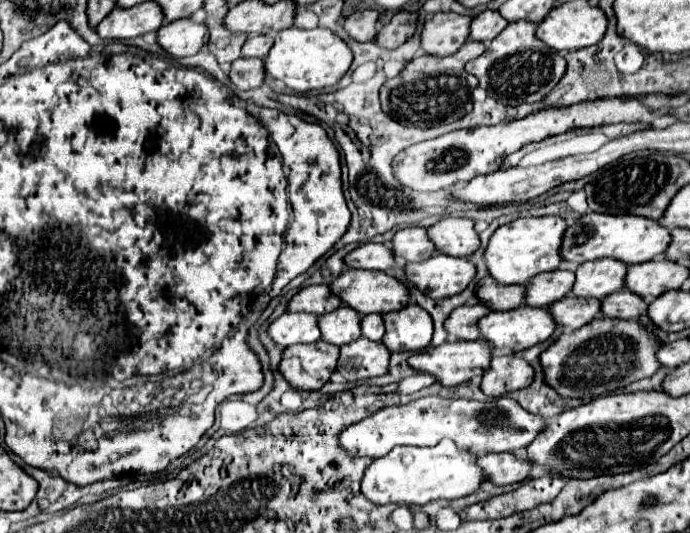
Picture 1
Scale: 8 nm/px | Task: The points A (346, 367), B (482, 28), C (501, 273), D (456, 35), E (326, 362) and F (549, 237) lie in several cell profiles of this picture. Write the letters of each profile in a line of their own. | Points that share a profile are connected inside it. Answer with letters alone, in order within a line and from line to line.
A
B
C F
D
E

